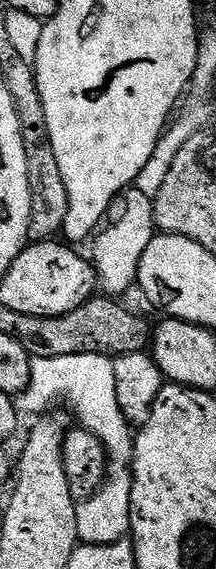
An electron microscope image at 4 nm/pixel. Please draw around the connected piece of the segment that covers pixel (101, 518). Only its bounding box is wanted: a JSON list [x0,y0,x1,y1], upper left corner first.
[19,353,135,545]

